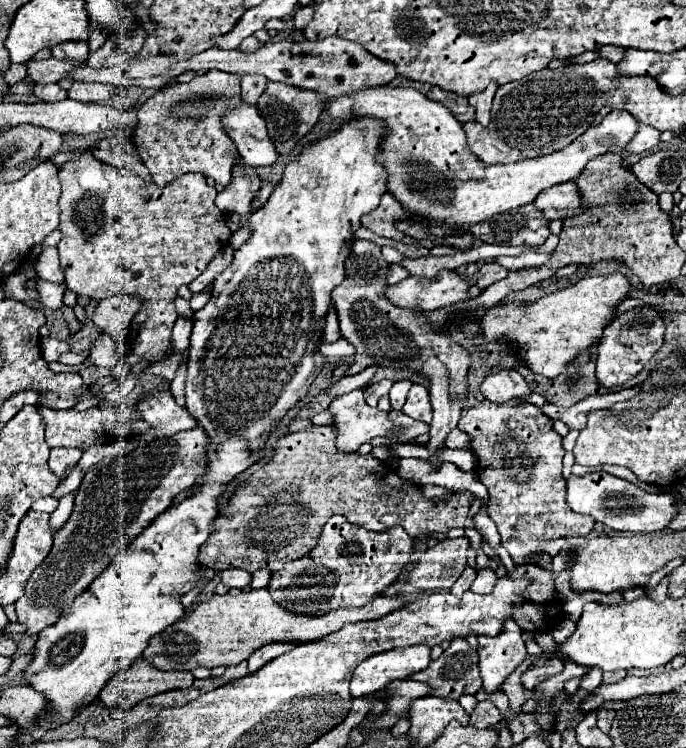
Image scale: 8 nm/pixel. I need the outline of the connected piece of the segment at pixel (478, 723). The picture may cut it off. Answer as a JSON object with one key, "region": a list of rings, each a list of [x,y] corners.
{"region":[[[481,701],[473,709],[469,725],[475,727],[475,729],[489,729],[489,727],[497,725],[499,721],[501,721],[501,715],[499,715],[497,707],[491,701]]]}

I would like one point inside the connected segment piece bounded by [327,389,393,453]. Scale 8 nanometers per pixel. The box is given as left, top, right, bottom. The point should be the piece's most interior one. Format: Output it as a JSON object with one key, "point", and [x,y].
{"point":[355,423]}

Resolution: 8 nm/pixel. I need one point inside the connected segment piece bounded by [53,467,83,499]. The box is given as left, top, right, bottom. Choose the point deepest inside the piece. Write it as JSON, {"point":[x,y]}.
{"point":[73,481]}

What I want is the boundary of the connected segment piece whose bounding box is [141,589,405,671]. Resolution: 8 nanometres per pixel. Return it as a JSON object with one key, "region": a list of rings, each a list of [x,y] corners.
{"region":[[[251,589],[241,591],[239,595],[213,595],[209,601],[199,603],[185,619],[169,625],[161,635],[155,635],[147,649],[143,651],[143,659],[161,671],[193,671],[196,667],[212,669],[217,666],[231,666],[241,663],[241,657],[249,657],[251,651],[261,647],[263,643],[273,641],[317,641],[327,637],[331,631],[341,629],[345,623],[371,621],[379,619],[399,607],[405,601],[401,599],[385,599],[377,597],[373,603],[365,607],[343,607],[341,611],[331,611],[321,617],[293,615],[273,603],[267,589]]]}

